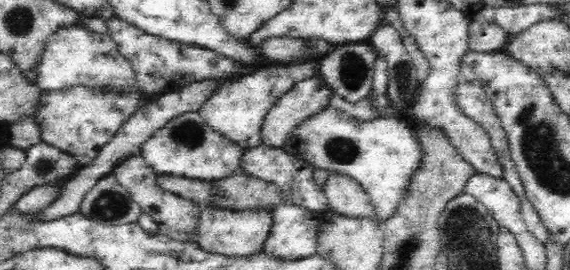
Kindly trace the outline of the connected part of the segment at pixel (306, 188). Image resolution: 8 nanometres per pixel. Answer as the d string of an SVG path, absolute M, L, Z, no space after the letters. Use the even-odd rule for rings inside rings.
M260 142L256 145L241 148L238 165L241 173L280 184L284 188L286 200L290 204L298 204L311 210L323 210L322 207L328 209L326 194L320 191L315 183L312 183L311 173L313 169L286 155L279 147L270 147Z

